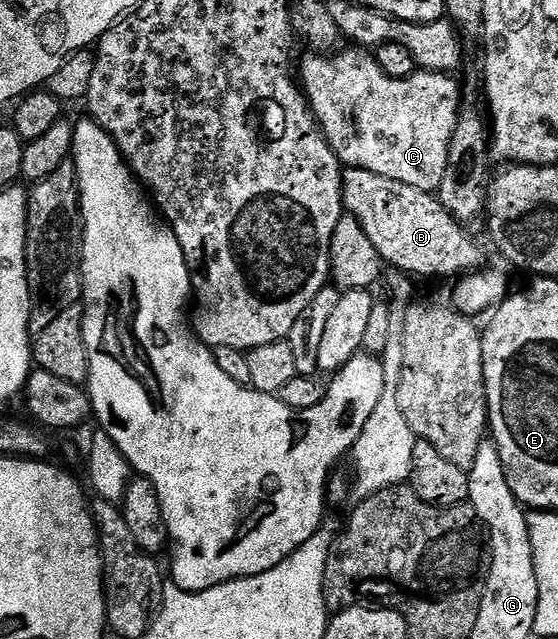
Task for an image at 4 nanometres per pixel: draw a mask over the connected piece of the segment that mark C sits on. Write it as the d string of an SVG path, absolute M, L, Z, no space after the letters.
M345 50L330 55L309 53L299 63L299 86L317 126L325 133L325 140L346 168L370 170L417 190L436 192L443 181L443 169L447 169L447 149L451 145L451 133L455 133L457 116L461 113L463 91L459 83L457 87L448 74L420 69L406 79L387 77L368 50Z

